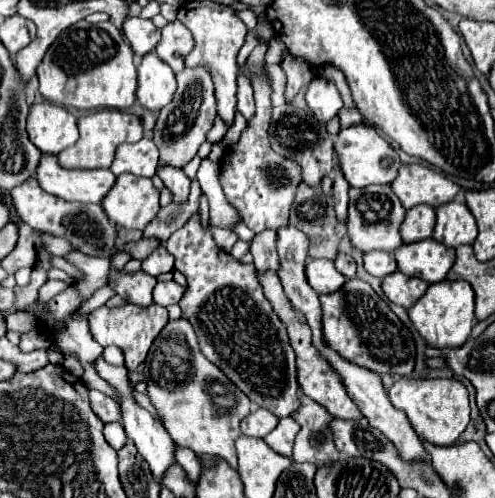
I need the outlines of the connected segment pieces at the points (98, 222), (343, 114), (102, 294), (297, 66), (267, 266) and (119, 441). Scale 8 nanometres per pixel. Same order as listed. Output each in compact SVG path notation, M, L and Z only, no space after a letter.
M29 178L27 182L15 186L11 190L15 208L25 224L29 224L35 232L47 232L53 236L65 238L75 250L87 254L87 256L101 256L101 258L113 258L117 252L117 228L111 224L107 214L103 212L101 204L79 204L79 202L67 202L61 198L55 198L53 194L45 194L45 190L39 186L35 178Z
M341 110L339 112L339 118L341 118L341 126L343 128L349 128L349 126L353 126L353 124L359 124L359 122L363 122L363 116L357 112L357 110Z
M105 284L105 286L103 286L103 290L97 290L97 292L95 292L95 294L93 294L93 296L91 296L83 306L81 306L81 312L85 312L85 314L87 314L87 312L93 312L95 308L101 308L101 306L103 306L103 304L113 296L113 294L116 293L113 292L107 284Z
M287 54L281 62L285 74L287 74L287 90L285 90L285 98L287 102L291 102L295 98L295 94L307 86L313 78L315 78L315 72L311 68L311 64L303 58L295 58L291 54Z
M263 230L261 234L255 234L251 240L251 254L253 262L259 272L279 272L279 256L275 250L275 232L273 230Z
M113 422L113 424L107 424L105 426L105 440L115 448L115 450L119 450L123 444L125 444L125 440L127 440L127 436L125 436L125 430L123 430L123 426L119 424L119 422Z

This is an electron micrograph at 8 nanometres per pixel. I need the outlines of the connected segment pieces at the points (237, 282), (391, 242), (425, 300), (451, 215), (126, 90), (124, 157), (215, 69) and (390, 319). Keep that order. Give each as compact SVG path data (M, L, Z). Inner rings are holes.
M199 212L193 214L181 230L171 234L171 238L165 242L165 248L175 256L175 270L179 270L189 282L189 288L183 294L179 306L183 308L183 318L187 318L193 324L201 352L207 356L207 360L221 368L225 376L251 398L251 402L271 410L275 416L283 418L297 410L299 384L295 368L295 350L289 344L287 328L283 326L283 322L279 322L279 316L275 314L275 310L263 294L263 288L259 286L255 266L243 264L241 260L233 258L229 252L219 248L213 240L211 230L203 228Z
M389 184L351 188L349 190L347 236L351 238L351 244L357 250L361 250L361 252L371 252L371 250L395 252L399 246L403 246L403 240L399 234L403 220L405 220L405 208Z
M443 280L437 284L431 284L423 298L419 298L409 308L409 318L417 332L427 340L433 348L455 348L461 346L473 326L475 320L475 292L469 282L463 280Z
M453 200L437 208L437 224L433 238L451 248L475 242L477 224L465 202Z
M77 22L63 30L39 64L37 76L39 92L47 102L59 106L73 106L77 110L127 110L135 100L137 68L133 64L133 50L111 22L99 22L95 26Z
M141 138L135 144L123 144L115 152L115 162L111 164L113 174L155 174L159 162L159 150L149 138Z
M185 2L177 10L177 18L193 32L195 48L185 58L185 66L205 66L215 82L217 114L231 126L235 116L235 94L237 94L237 52L243 46L247 28L231 6L217 2Z
M349 280L333 294L321 294L323 336L345 360L365 366L377 374L409 376L415 368L415 340L411 330L391 312L385 300L363 280Z

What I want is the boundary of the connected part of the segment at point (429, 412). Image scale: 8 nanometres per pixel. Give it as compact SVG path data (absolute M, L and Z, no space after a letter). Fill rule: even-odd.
M401 378L397 380L391 390L389 398L393 406L403 410L419 434L421 440L427 440L437 446L455 444L461 432L469 424L469 392L459 380L451 378Z

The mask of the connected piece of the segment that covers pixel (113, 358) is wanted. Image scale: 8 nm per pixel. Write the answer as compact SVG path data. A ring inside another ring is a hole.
M107 346L105 352L103 352L103 358L105 358L107 364L123 366L123 352L121 352L117 346Z

